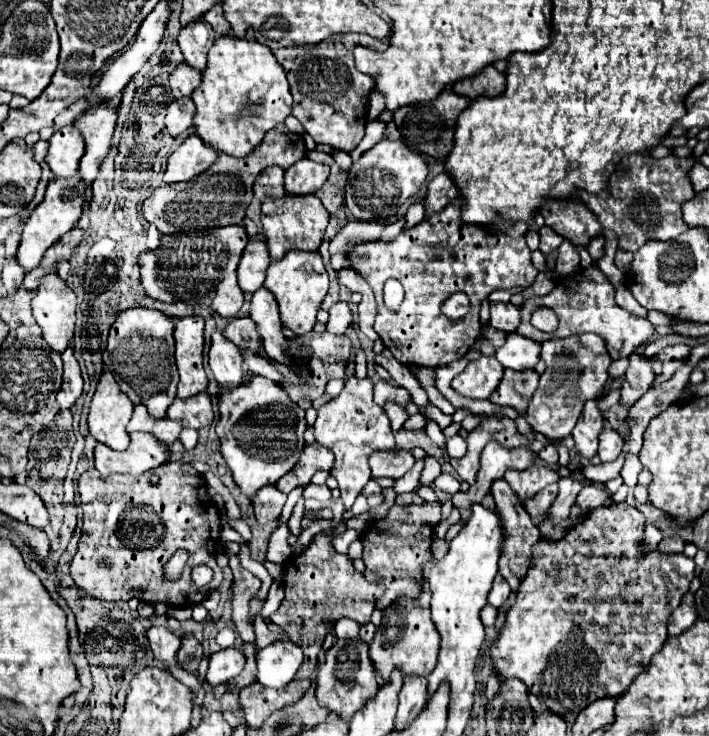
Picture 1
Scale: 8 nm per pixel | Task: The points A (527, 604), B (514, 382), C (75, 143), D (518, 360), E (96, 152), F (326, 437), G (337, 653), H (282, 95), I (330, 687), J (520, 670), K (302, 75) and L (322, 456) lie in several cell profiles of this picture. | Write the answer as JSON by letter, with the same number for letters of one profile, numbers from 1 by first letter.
{"A":1,"B":2,"C":3,"D":4,"E":5,"F":6,"G":7,"H":8,"I":7,"J":1,"K":9,"L":10}

